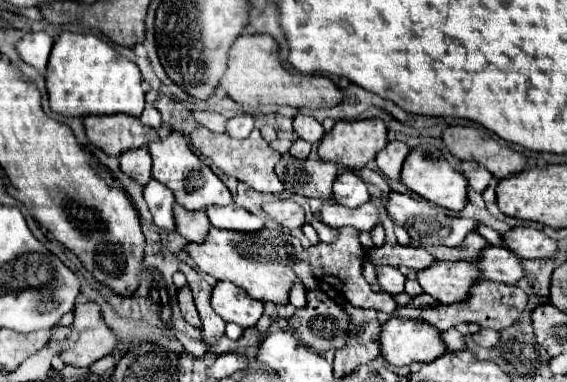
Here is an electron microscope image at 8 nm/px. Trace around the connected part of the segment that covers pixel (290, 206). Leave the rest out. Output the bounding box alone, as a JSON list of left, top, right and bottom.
[264,200,306,230]

